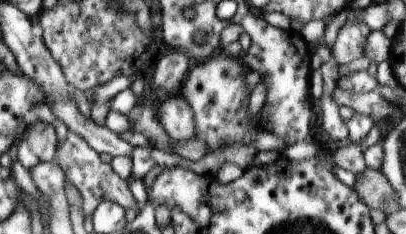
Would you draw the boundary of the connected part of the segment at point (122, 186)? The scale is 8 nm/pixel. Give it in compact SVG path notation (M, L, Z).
M69 131L63 144L58 146L55 161L83 197L84 216L92 214L99 206L99 203L103 201L114 202L122 206L125 210L131 208L131 210L139 212L137 200L135 200L135 197L131 194L128 182L121 180L121 178L115 174L111 165L102 162L99 153L95 152L95 149L92 149L74 132Z

